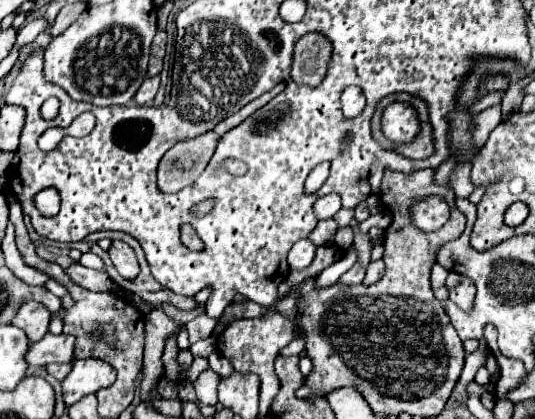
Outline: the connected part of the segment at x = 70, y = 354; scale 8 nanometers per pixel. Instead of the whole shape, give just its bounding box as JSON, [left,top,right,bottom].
[26,333,76,365]

